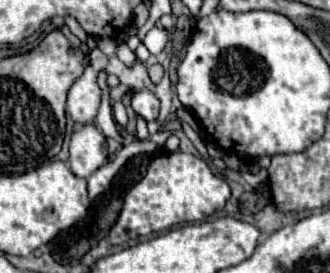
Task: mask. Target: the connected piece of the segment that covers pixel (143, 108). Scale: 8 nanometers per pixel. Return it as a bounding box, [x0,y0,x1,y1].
[132,89,160,121]

